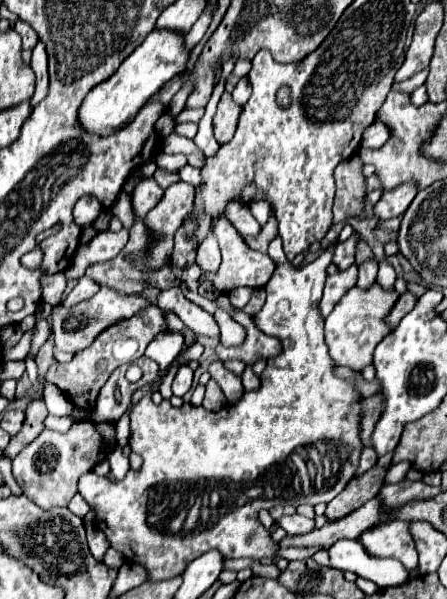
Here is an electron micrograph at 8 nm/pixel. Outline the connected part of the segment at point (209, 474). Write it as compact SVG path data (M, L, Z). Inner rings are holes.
M280 235L270 241L268 255L278 267L266 283L268 297L262 311L254 315L254 321L264 333L282 339L284 349L282 355L268 359L268 365L260 375L262 385L258 391L246 391L238 403L222 407L220 411L206 411L202 405L196 407L192 403L172 407L168 399L164 399L160 405L154 405L150 401L150 395L146 395L144 399L140 399L130 415L128 441L132 451L140 453L140 457L144 459L142 469L128 471L122 481L104 481L104 477L96 475L94 471L80 477L78 491L90 505L96 507L96 525L106 533L110 545L120 551L126 561L140 563L148 569L148 581L166 581L178 577L194 557L200 557L210 549L218 549L224 559L270 559L278 555L279 546L270 538L270 530L258 526L260 509L270 509L274 505L298 507L302 503L310 503L316 505L316 516L323 515L327 506L324 503L332 501L352 477L362 475L366 469L374 467L374 449L362 449L362 443L358 439L360 395L350 381L338 379L332 373L332 359L324 343L322 317L318 315L318 303L322 299L322 289L326 281L326 267L332 263L336 243L338 239L334 239L334 243L330 243L330 247L326 247L316 261L294 267L284 257ZM304 447L308 447L308 457L306 463L304 459L298 459L298 465L302 469L300 479L300 475L294 475L294 469L298 467L290 463L288 457ZM302 481L306 481L310 489L324 489L326 495L308 495L308 491L304 491L302 487Z

